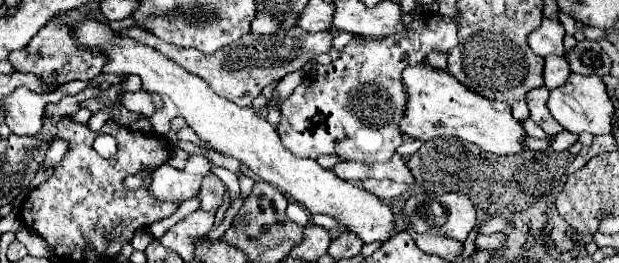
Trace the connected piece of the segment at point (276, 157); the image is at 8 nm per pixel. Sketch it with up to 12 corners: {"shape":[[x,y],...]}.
{"shape":[[94,19],[74,37],[140,75],[175,117],[258,179],[364,243],[388,241],[388,203],[294,157],[252,107]]}

